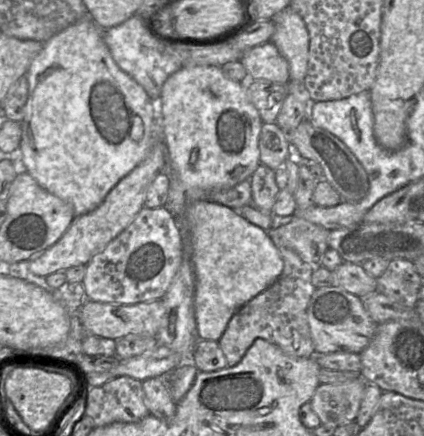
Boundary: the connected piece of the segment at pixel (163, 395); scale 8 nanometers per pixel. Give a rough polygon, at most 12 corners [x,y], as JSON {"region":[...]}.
{"region":[[164,378],[142,381],[149,414],[172,419],[176,404]]}

